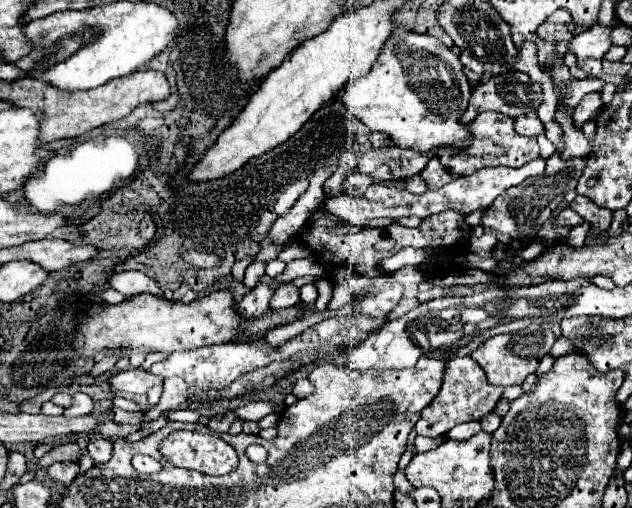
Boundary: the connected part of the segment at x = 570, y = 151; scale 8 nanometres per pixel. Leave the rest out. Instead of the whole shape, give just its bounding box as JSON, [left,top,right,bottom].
[555,111,589,159]

